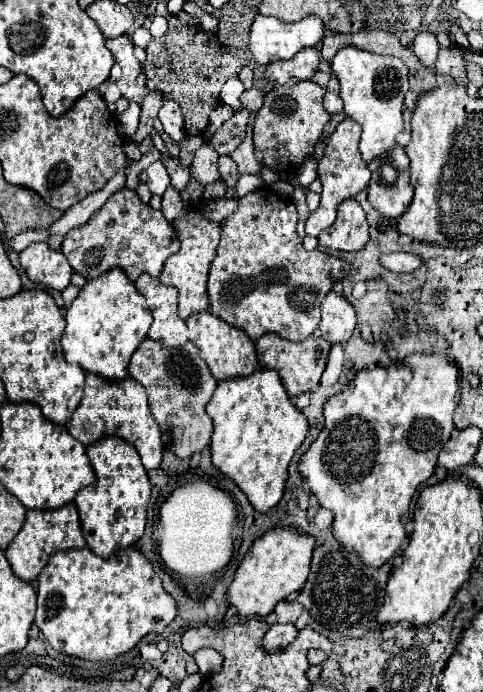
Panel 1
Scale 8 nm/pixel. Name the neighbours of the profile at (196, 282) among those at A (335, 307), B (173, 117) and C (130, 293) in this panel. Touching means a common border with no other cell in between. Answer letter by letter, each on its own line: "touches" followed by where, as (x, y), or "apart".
A: apart
B: apart
C: apart

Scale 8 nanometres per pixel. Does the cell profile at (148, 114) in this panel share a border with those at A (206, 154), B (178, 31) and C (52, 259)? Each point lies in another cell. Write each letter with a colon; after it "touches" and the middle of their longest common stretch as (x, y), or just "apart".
A: apart
B: touches (157, 91)
C: apart

